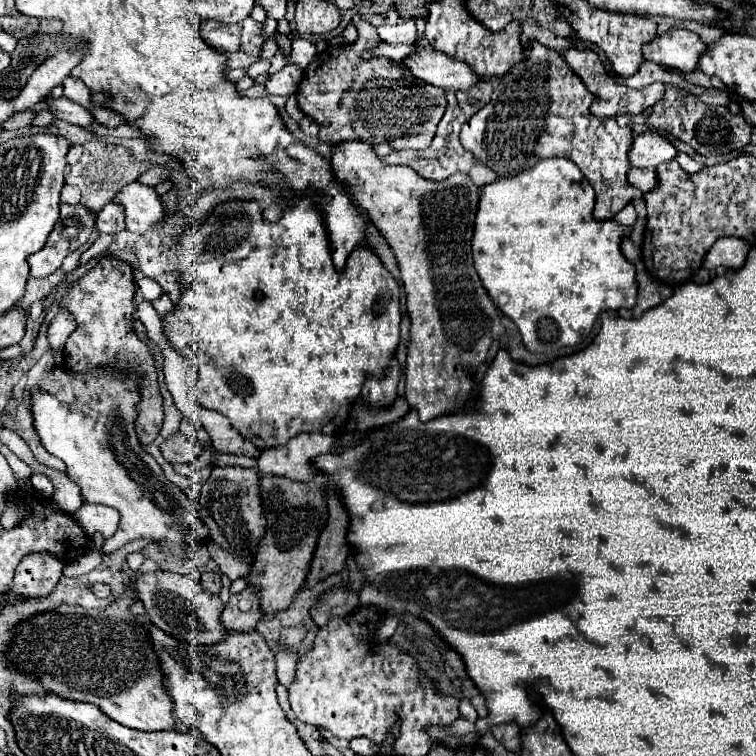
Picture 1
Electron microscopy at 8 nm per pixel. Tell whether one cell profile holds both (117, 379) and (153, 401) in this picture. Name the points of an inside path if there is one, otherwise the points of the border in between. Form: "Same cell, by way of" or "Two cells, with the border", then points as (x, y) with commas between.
Two cells, with the border (121, 369), (130, 367), (133, 370), (140, 370), (144, 374), (139, 388), (142, 398), (138, 403), (136, 429), (139, 440), (145, 447)

